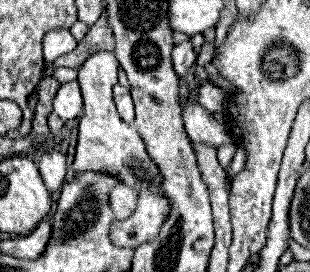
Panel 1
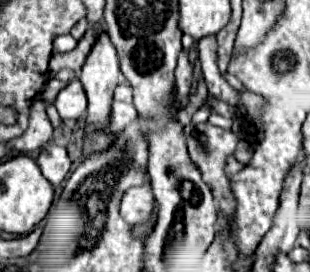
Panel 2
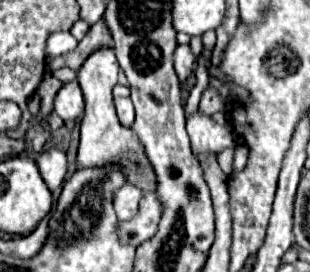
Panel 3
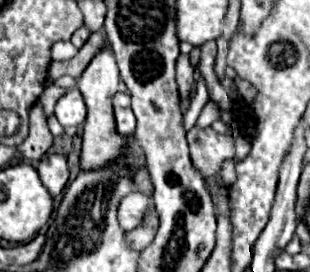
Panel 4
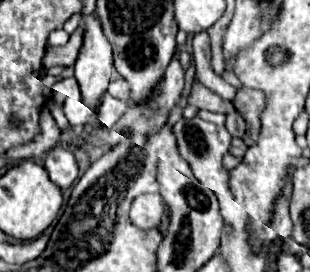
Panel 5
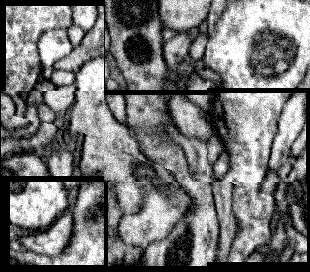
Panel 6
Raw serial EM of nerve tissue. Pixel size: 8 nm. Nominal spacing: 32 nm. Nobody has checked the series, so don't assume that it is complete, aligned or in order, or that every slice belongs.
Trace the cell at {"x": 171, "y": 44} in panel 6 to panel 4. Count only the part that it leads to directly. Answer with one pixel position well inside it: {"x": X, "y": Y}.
{"x": 184, "y": 72}

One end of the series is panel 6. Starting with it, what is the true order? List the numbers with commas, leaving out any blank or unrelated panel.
6, 1, 3, 4, 2, 5

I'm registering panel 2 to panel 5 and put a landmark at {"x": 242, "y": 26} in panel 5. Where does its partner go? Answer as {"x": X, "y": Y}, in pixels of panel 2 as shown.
{"x": 249, "y": 31}

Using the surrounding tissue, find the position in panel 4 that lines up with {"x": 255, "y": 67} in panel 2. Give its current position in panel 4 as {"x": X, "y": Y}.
{"x": 255, "y": 59}

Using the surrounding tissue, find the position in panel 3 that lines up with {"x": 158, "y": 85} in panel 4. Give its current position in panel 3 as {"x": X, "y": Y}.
{"x": 158, "y": 77}

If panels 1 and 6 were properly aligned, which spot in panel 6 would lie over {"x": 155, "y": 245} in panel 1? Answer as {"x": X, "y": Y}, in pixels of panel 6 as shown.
{"x": 167, "y": 241}

